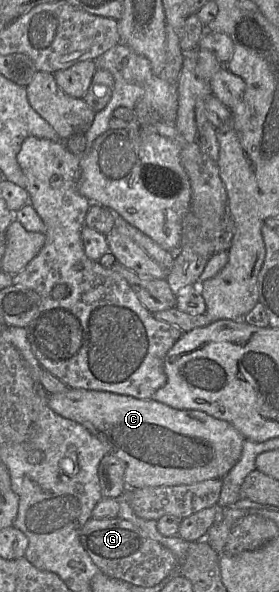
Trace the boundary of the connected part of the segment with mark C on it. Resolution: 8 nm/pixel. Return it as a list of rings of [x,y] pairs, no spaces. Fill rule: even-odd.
[[[71,389],[48,394],[47,405],[60,416],[83,425],[125,464],[128,488],[190,485],[207,479],[222,479],[238,461],[244,437],[228,422],[199,410],[178,410],[153,399],[137,399],[104,391]]]

